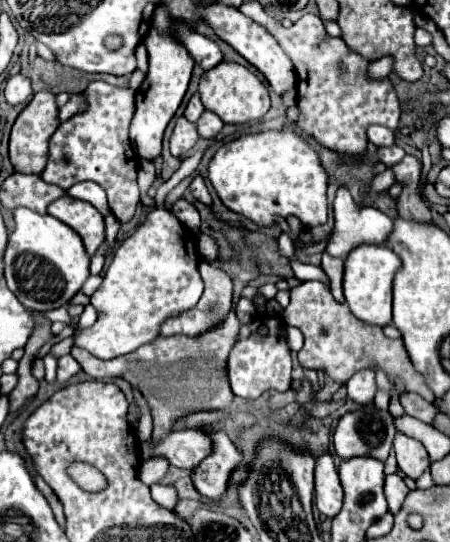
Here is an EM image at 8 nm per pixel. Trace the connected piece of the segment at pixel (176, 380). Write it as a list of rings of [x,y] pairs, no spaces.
[[[231,310],[225,322],[209,328],[205,334],[159,336],[147,346],[141,346],[135,352],[129,352],[121,358],[113,358],[109,362],[101,362],[99,358],[93,358],[93,354],[81,348],[71,348],[71,352],[89,376],[97,380],[121,376],[127,382],[135,384],[151,406],[155,426],[153,438],[161,438],[161,434],[171,432],[171,426],[177,418],[197,410],[219,410],[233,402],[233,392],[229,390],[227,377],[227,356],[235,343],[239,328],[239,318]]]

